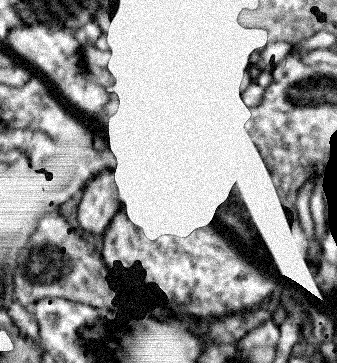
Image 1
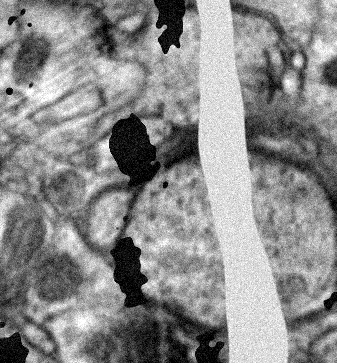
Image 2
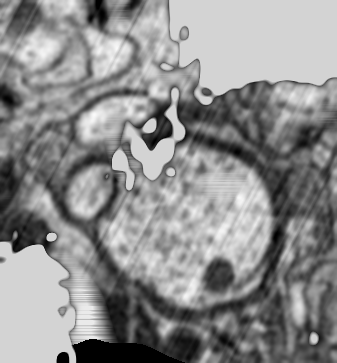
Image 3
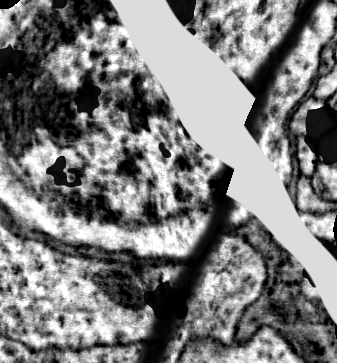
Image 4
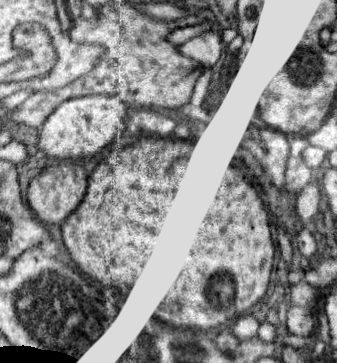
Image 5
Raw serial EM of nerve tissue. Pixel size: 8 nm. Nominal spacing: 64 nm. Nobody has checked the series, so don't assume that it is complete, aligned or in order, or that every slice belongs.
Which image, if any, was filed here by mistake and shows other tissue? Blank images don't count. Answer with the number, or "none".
4

